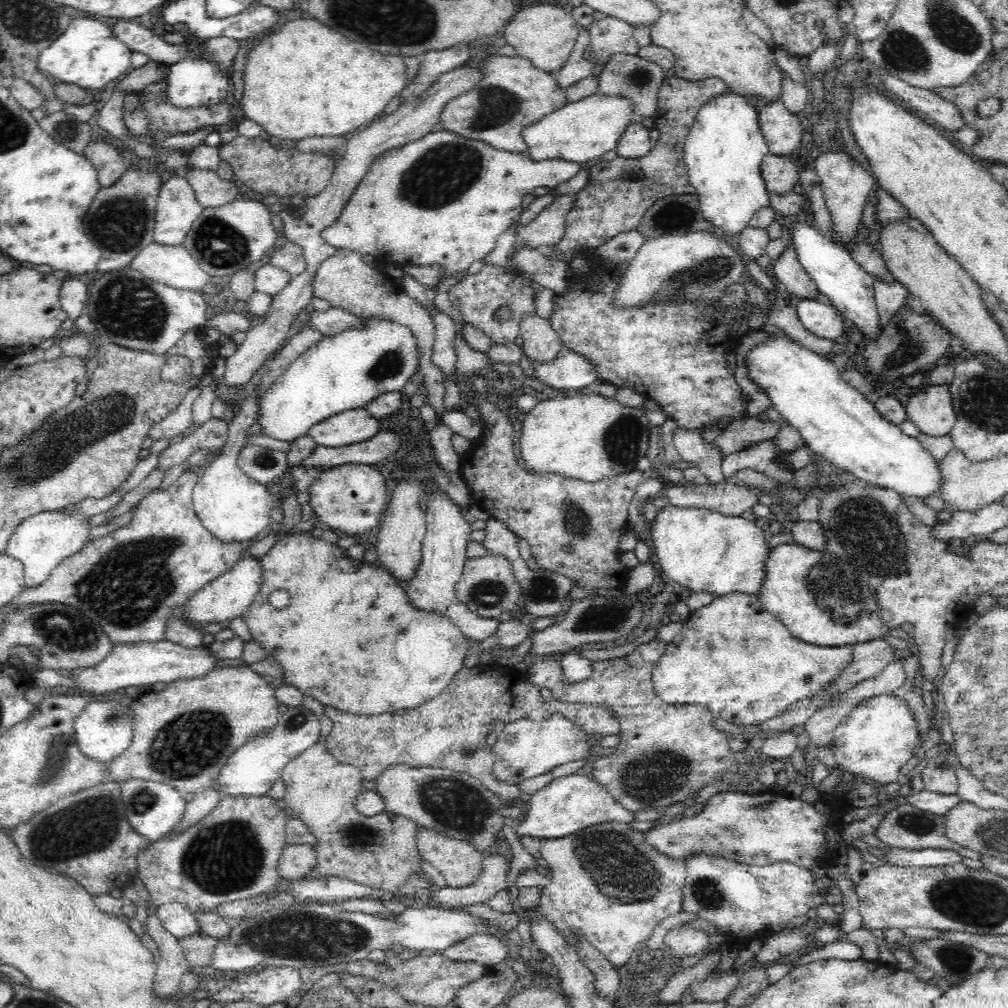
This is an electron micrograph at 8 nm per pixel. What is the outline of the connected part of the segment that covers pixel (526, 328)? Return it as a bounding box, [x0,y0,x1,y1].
[520,313,563,362]

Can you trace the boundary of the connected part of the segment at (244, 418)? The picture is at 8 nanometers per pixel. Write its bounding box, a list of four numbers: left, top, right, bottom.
[193,390,273,542]

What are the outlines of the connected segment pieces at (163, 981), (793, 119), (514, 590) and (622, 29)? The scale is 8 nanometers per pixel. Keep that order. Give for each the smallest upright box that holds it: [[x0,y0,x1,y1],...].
[[144,904,189,997],[757,99,802,156],[454,551,522,619],[586,18,640,64]]

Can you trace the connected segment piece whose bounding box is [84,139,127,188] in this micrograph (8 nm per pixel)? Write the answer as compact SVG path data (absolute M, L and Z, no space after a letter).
M94 139L86 146L84 155L97 170L101 188L114 185L127 170L118 148L112 147L110 143Z

